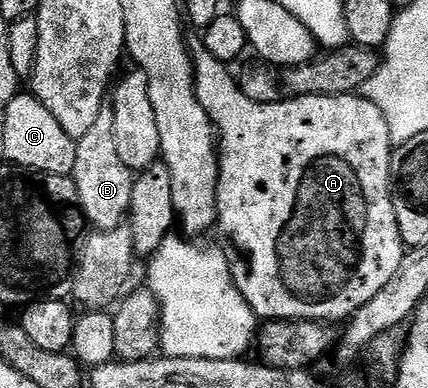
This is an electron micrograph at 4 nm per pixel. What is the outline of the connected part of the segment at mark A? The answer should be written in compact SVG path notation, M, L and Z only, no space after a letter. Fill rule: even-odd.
M203 50L194 56L196 97L202 102L202 110L212 119L212 127L218 137L218 163L220 173L216 186L216 214L218 229L228 239L226 248L229 270L242 298L251 306L257 317L273 320L320 320L325 322L345 321L351 318L366 302L370 302L401 264L406 251L402 234L398 230L398 218L394 214L392 201L392 179L390 162L394 147L390 130L382 110L374 106L365 96L349 94L341 96L295 96L281 98L275 104L263 104L246 98L240 89L237 77L228 76L229 65L222 63L214 54Z

